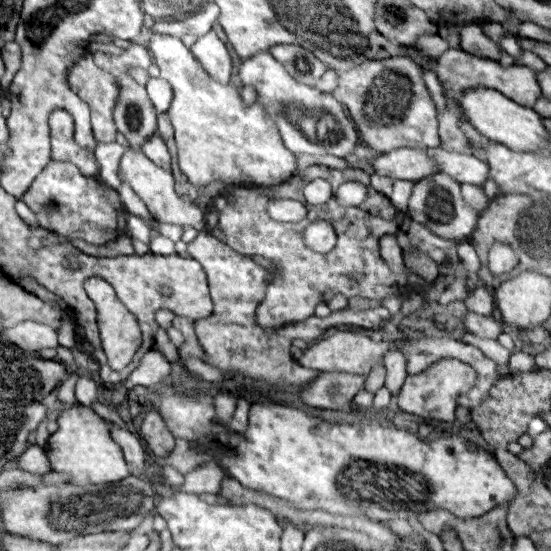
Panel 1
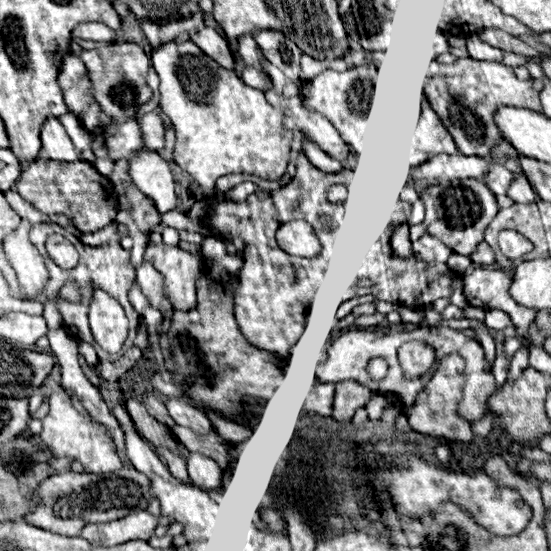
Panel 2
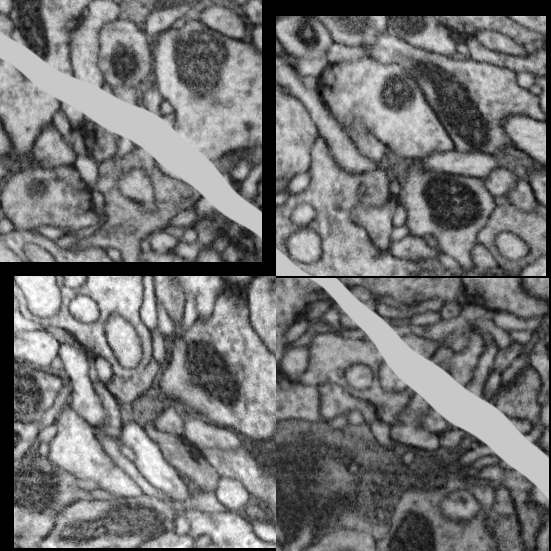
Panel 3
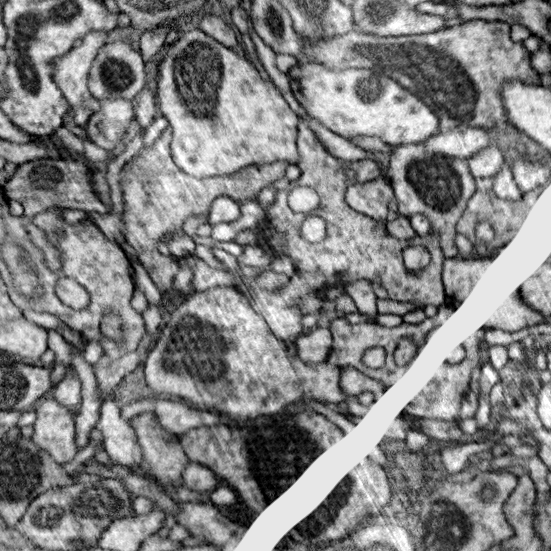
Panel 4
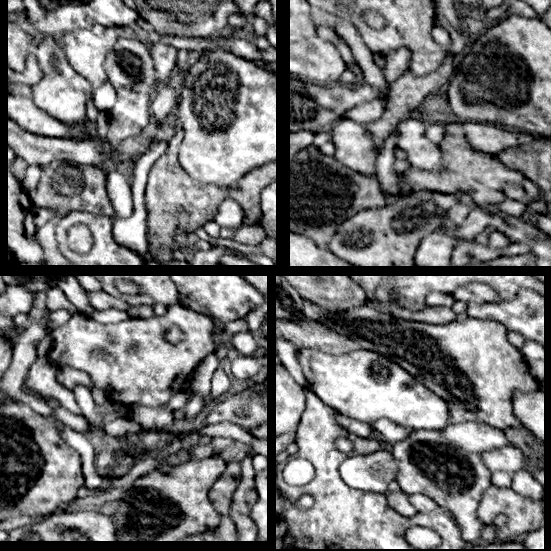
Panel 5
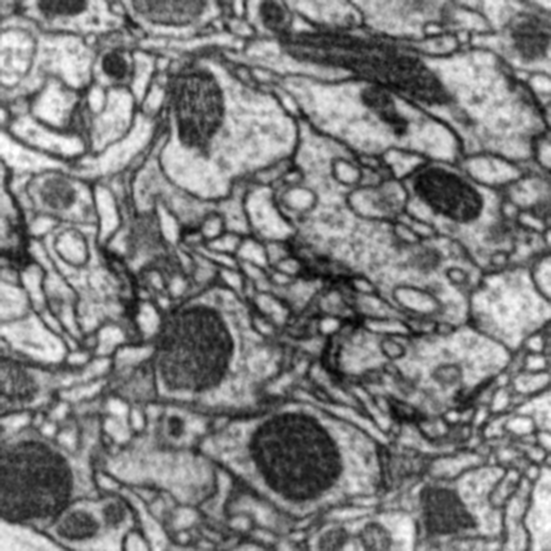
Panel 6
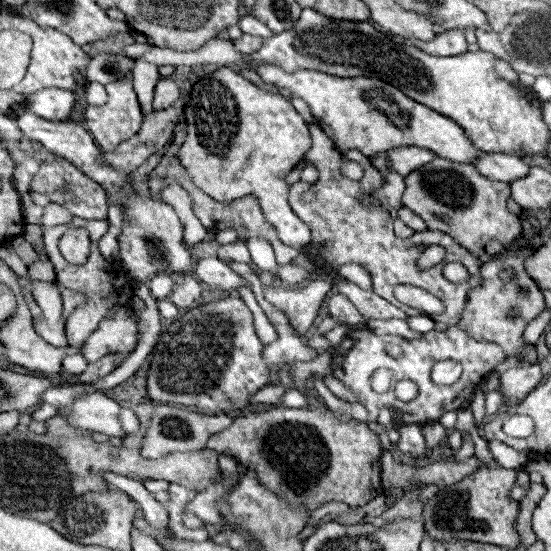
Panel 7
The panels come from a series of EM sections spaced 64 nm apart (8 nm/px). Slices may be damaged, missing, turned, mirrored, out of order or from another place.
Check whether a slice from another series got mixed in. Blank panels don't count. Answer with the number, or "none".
none

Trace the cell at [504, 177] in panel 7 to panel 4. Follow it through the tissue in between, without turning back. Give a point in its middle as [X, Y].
[464, 143]

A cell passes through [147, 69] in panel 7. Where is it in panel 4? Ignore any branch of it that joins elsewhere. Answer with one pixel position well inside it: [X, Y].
[152, 42]

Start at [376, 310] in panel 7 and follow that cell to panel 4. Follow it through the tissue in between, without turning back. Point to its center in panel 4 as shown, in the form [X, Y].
[383, 307]

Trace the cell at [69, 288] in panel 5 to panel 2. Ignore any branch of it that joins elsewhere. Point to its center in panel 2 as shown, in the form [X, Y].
[368, 321]

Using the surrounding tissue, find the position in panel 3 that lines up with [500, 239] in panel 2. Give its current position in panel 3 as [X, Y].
[495, 242]

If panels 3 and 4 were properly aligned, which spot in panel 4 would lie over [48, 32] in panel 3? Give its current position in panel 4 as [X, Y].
[39, 65]

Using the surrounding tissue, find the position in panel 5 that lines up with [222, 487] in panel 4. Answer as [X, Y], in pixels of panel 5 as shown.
[537, 199]

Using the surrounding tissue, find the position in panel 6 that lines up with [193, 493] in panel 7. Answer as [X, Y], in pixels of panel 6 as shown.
[187, 503]

